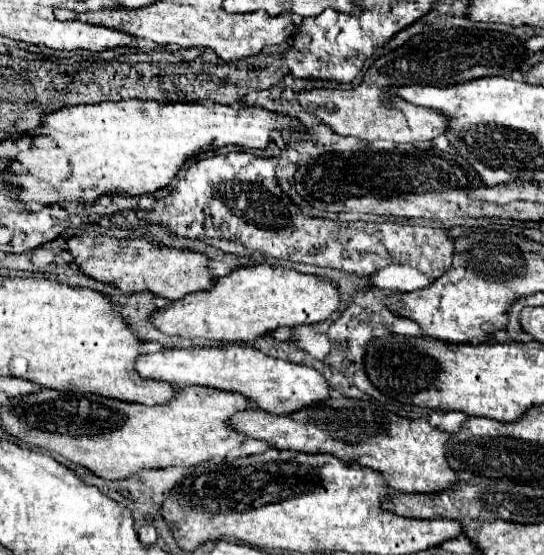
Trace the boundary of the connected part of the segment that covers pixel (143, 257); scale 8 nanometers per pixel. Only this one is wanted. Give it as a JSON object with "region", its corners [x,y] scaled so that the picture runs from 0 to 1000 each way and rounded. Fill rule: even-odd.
{"region":[[[151,422],[125,429],[125,450],[158,497],[188,508],[202,508],[228,526],[276,523],[294,537],[331,541],[353,526],[382,523],[393,512],[386,494],[386,461],[342,447],[309,447],[279,429],[210,429],[195,422]]]}

